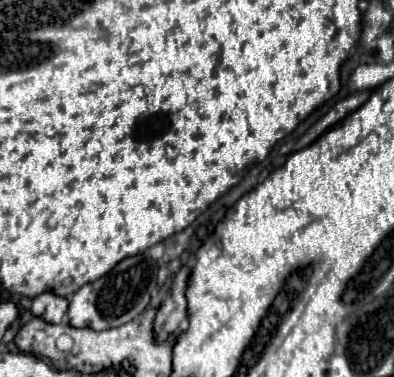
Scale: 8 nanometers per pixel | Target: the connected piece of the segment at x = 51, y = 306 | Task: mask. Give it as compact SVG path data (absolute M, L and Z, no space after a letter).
M43 292L33 300L33 306L31 306L31 312L35 316L41 316L51 324L61 324L67 310L69 310L69 300L63 296L57 296L55 292Z

